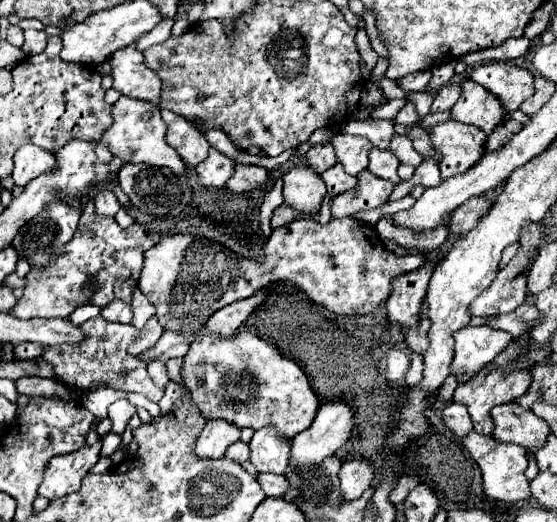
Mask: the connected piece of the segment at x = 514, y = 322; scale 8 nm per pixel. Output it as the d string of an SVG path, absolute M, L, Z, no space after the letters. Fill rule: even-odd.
M524 302L524 304L518 306L514 312L504 314L504 316L488 318L484 324L490 326L490 328L496 328L496 330L506 330L506 332L510 332L514 338L518 338L524 330L530 330L536 320L538 320L536 308L534 308L532 304L528 304L528 302Z

